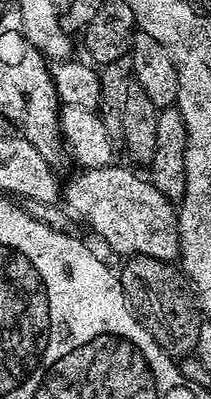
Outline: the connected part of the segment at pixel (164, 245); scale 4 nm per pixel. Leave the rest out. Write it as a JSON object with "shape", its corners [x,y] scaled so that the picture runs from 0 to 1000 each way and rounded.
{"shape":[[[512,416],[498,421],[417,421],[379,429],[379,441],[355,441],[336,454],[313,454],[308,469],[294,474],[289,491],[308,504],[313,519],[360,531],[460,589],[488,602],[526,609],[526,622],[583,647],[630,642],[720,642],[749,652],[796,657],[825,654],[848,639],[844,609],[815,607],[834,599],[848,576],[848,536],[834,514],[801,496],[782,496],[782,486],[763,486],[763,476],[744,476],[744,466],[716,461],[711,449],[654,441],[654,429],[626,426],[616,419],[545,421],[550,416]]]}

